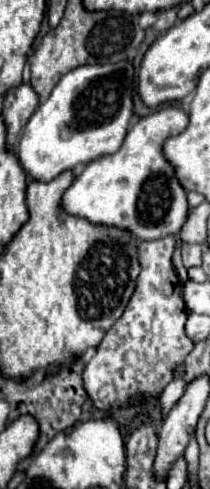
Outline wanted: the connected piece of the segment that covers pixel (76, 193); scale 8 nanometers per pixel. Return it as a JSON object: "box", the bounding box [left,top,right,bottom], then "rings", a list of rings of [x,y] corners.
{"box":[62,107,188,239],"rings":[[[162,107],[126,133],[122,147],[86,165],[62,197],[62,209],[70,215],[90,219],[90,223],[122,227],[136,239],[160,239],[178,235],[188,217],[186,191],[178,183],[172,165],[162,155],[162,145],[170,135],[178,135],[188,125],[188,115],[178,107]]]}

